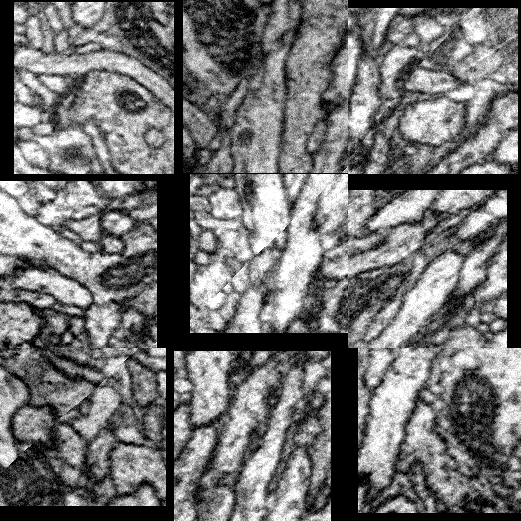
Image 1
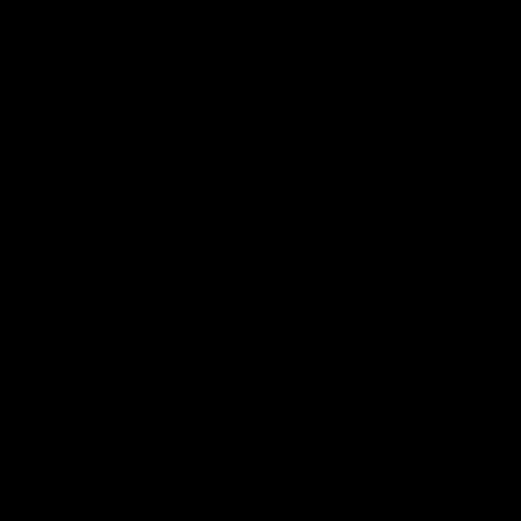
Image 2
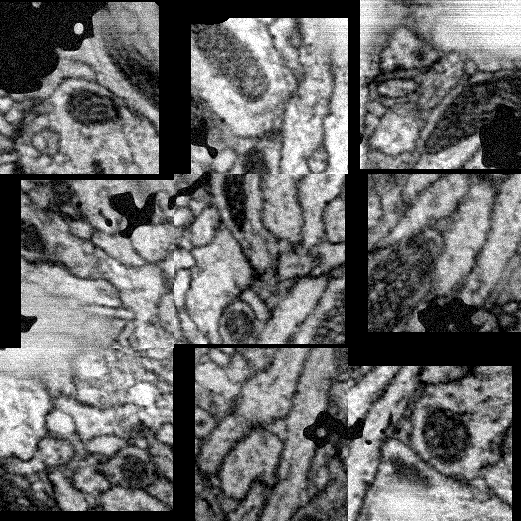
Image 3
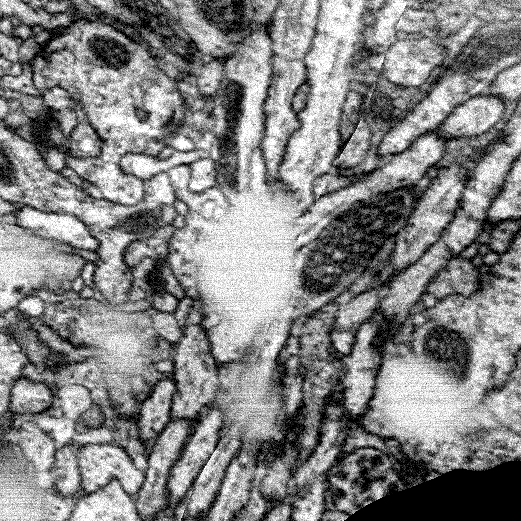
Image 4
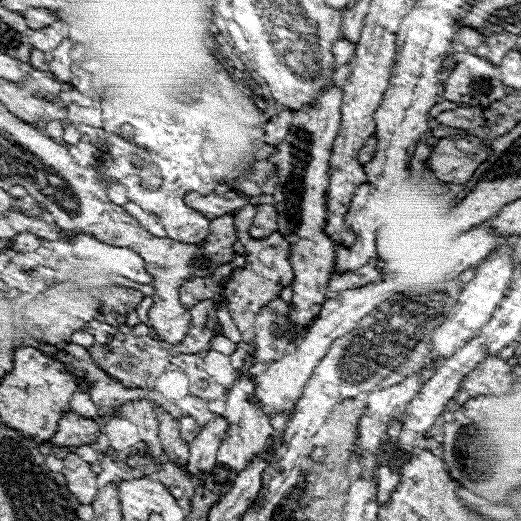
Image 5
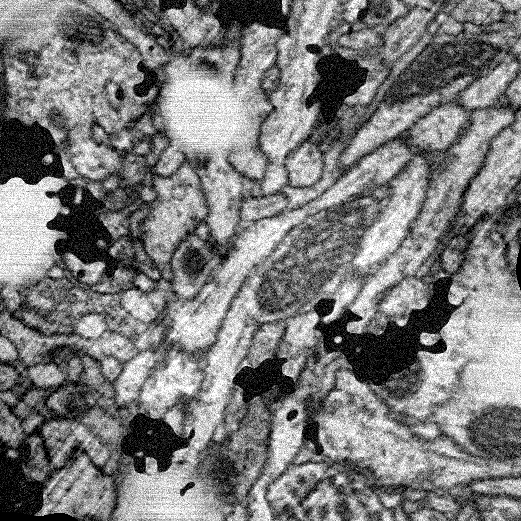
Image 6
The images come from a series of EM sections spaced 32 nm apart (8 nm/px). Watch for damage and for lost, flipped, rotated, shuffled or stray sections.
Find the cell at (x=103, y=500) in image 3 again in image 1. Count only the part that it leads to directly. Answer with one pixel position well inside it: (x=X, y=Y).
(x=131, y=466)

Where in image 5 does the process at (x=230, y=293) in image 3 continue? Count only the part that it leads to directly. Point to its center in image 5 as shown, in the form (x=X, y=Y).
(x=268, y=270)

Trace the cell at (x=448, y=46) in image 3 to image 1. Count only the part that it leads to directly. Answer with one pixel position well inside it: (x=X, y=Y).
(x=474, y=20)

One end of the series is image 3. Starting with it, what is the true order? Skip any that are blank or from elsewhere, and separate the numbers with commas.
3, 6, 5, 4, 1

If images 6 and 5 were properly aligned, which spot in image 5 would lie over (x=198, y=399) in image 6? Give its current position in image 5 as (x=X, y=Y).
(x=273, y=466)

